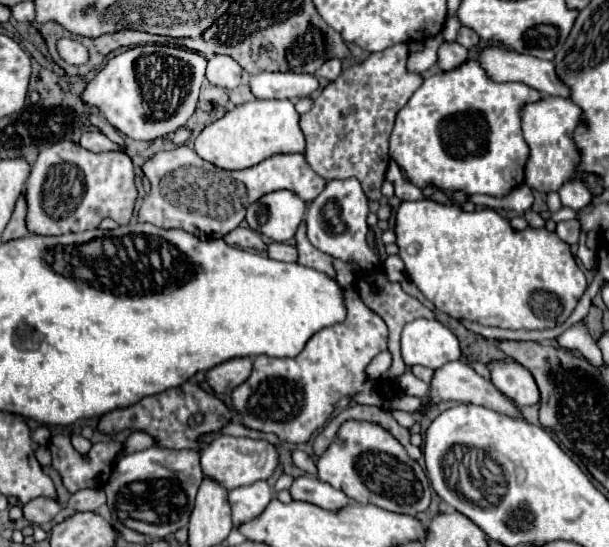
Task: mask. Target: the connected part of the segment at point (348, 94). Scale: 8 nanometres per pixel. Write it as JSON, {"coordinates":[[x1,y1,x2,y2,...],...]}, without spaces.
{"coordinates":[[400,43,394,47,388,47,380,53,372,53,362,65,352,65,350,69,342,71,342,75,328,83,320,95,314,99,312,109,304,115,300,115,300,129,306,139,306,151,304,157,308,165,326,181,332,179,358,179,368,201,378,201,382,197,380,187,386,177,390,153,390,133,394,127,394,119,398,109,406,105,406,101,412,97,412,93,422,85,422,77,418,73,406,71,406,59,408,59,408,45]]}

